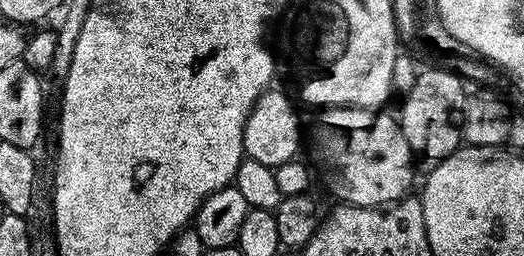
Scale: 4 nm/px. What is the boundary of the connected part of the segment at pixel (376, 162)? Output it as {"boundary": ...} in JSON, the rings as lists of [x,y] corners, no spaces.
{"boundary":[[[330,107],[324,112],[325,115],[321,119],[321,128],[317,131],[317,143],[321,146],[321,159],[329,167],[337,170],[337,176],[333,179],[333,191],[338,195],[338,200],[344,201],[346,204],[354,207],[388,207],[390,203],[396,203],[399,199],[404,199],[410,194],[409,186],[413,183],[413,163],[415,164],[415,156],[411,148],[407,145],[407,137],[403,137],[401,132],[401,124],[396,118],[393,119],[388,115],[388,110],[370,109],[367,107]]]}

